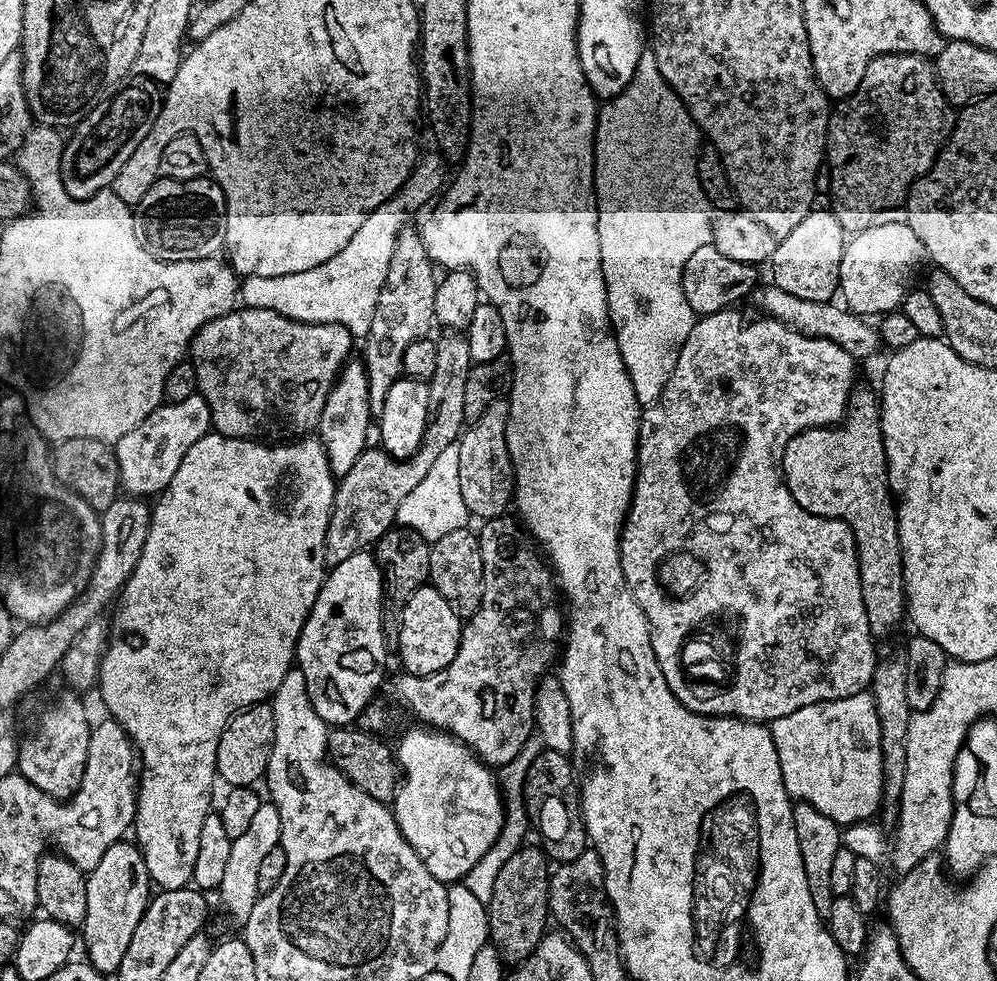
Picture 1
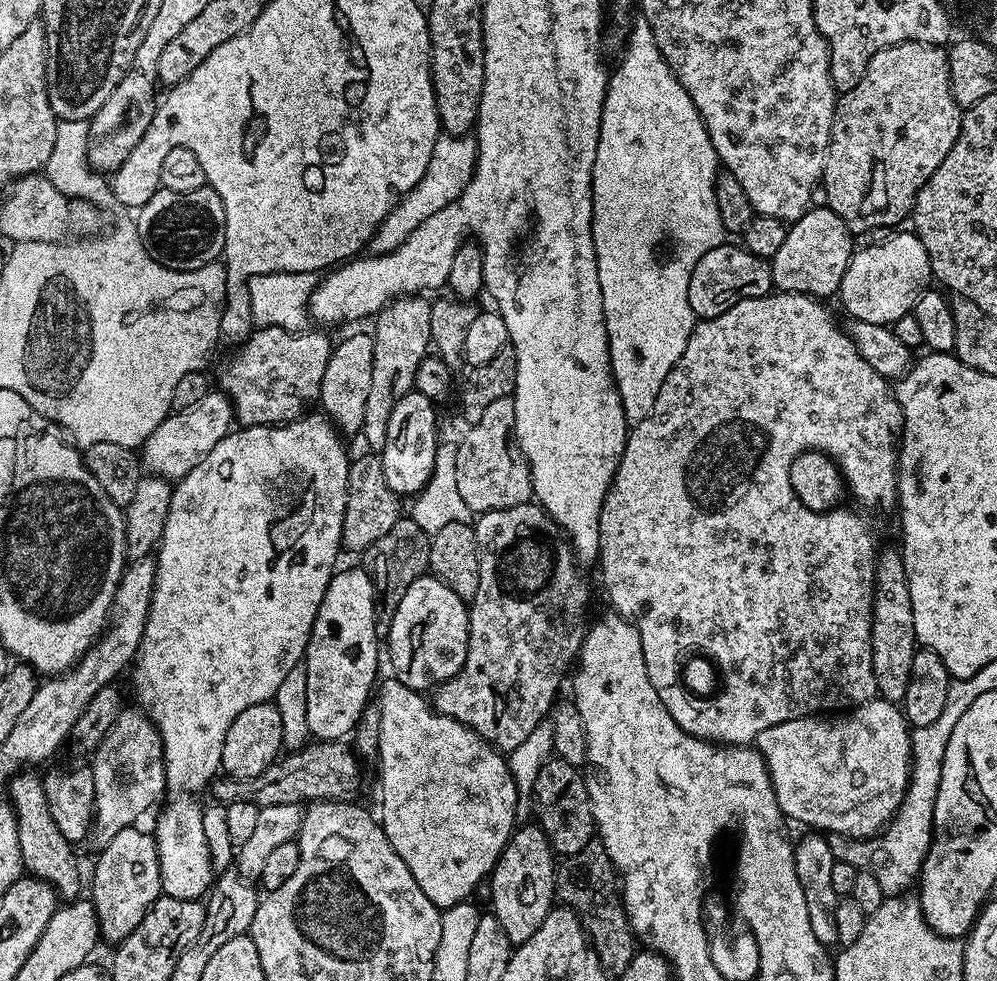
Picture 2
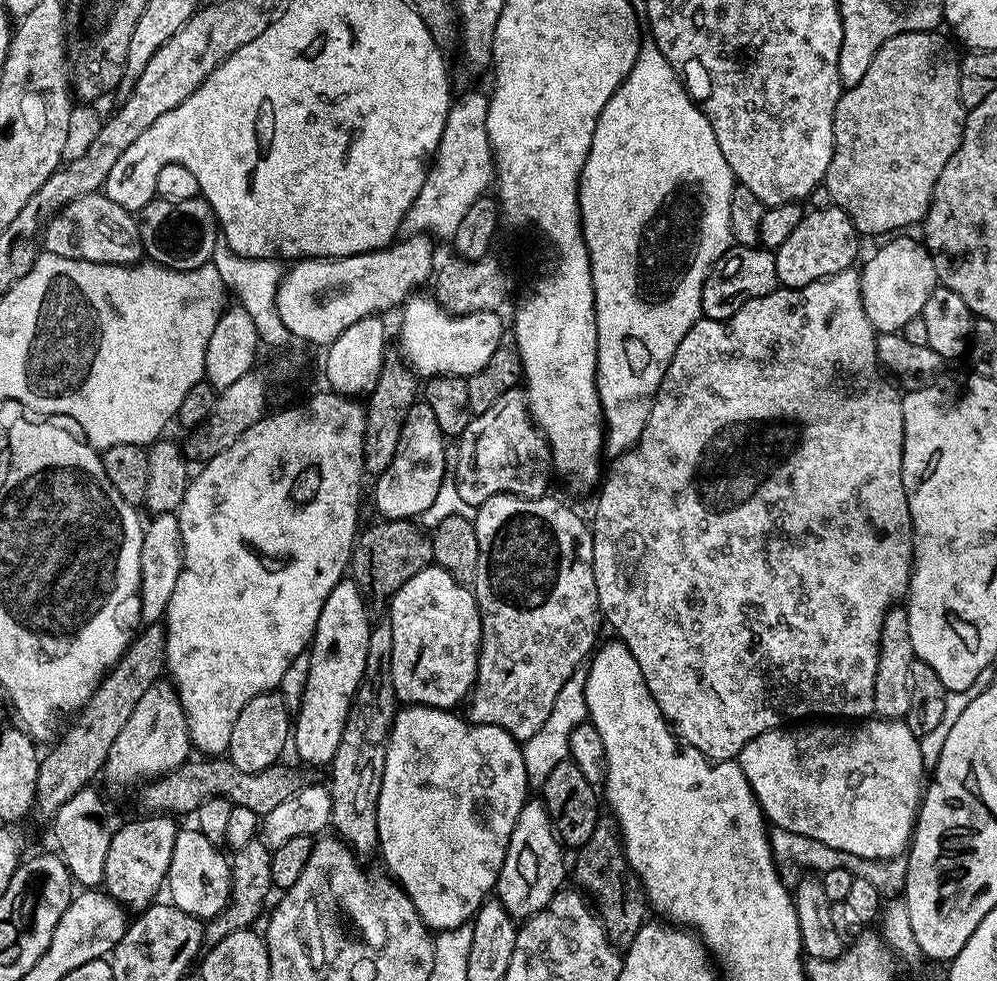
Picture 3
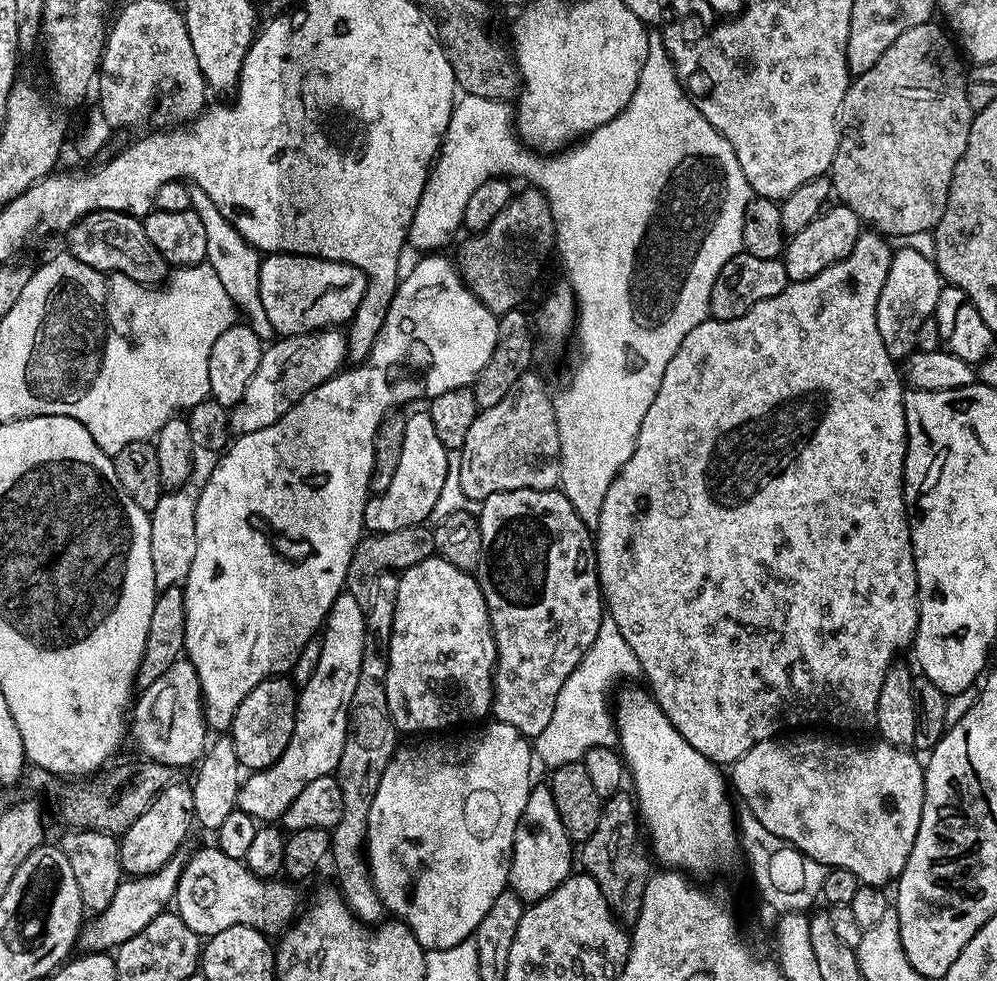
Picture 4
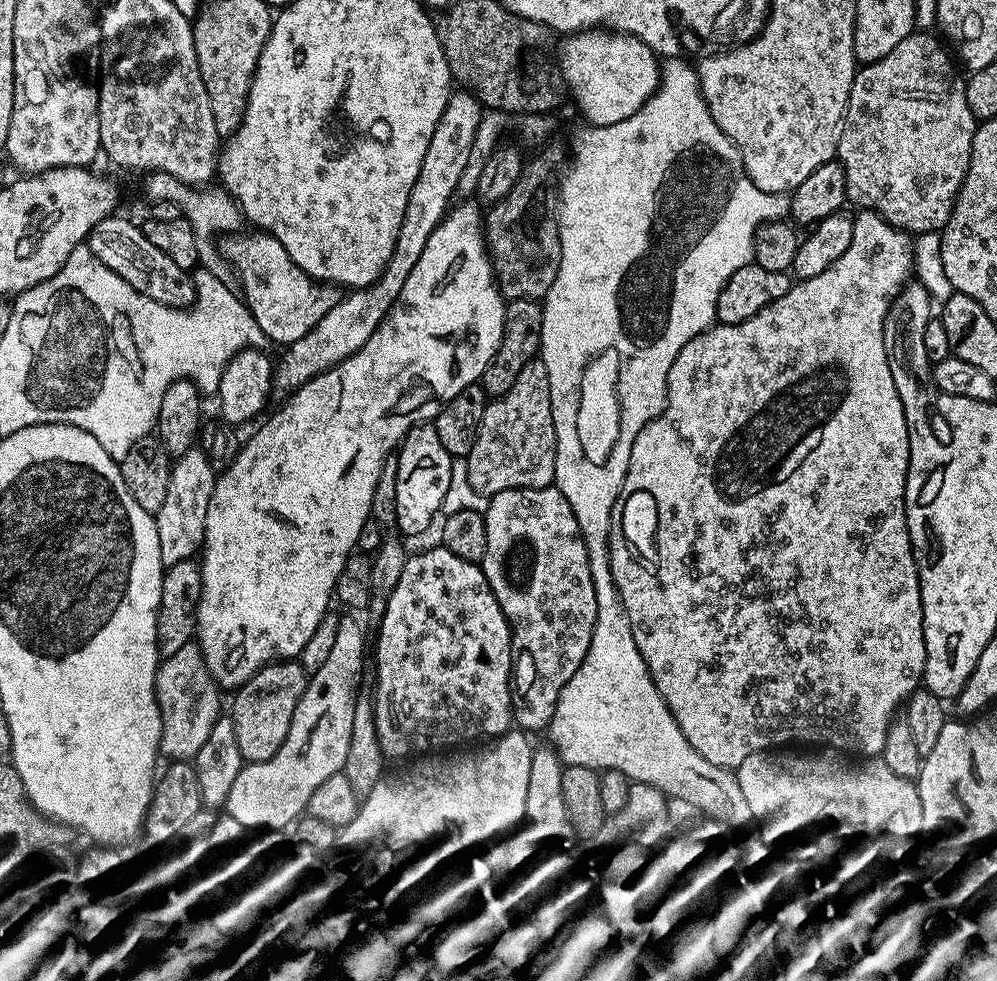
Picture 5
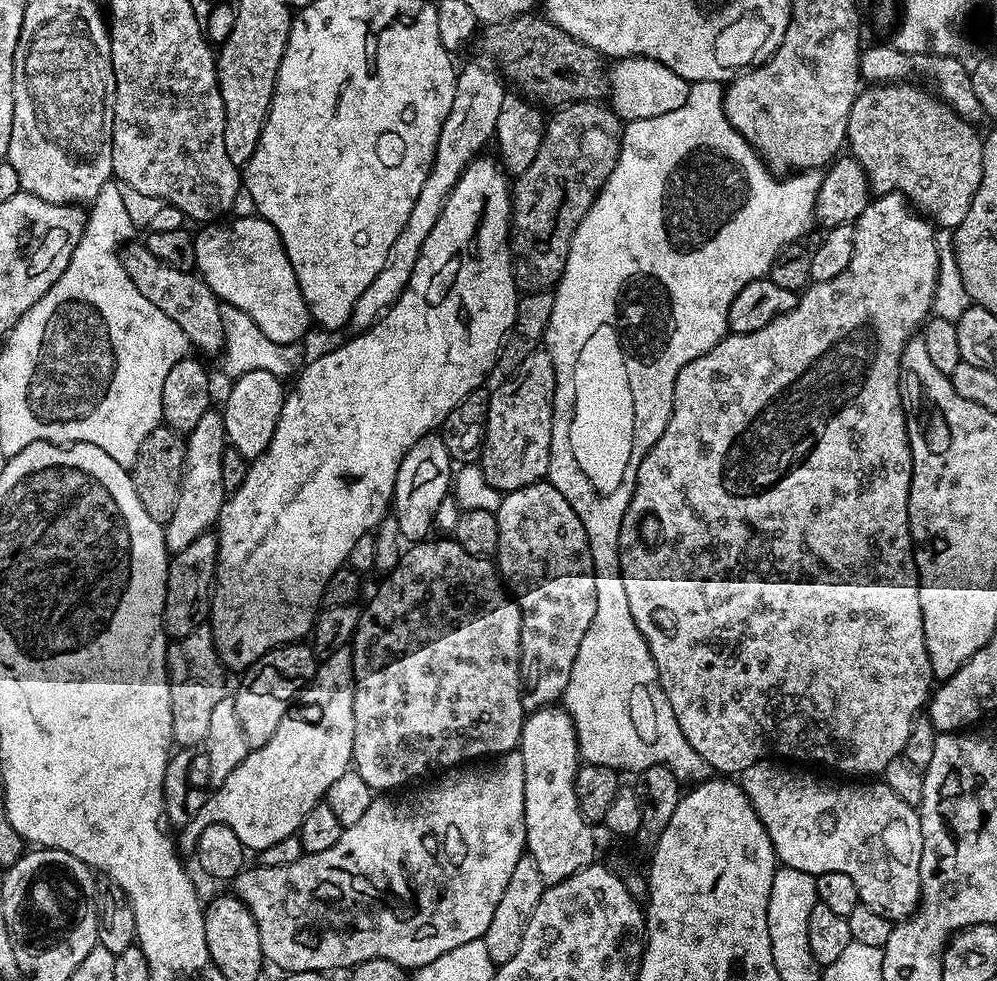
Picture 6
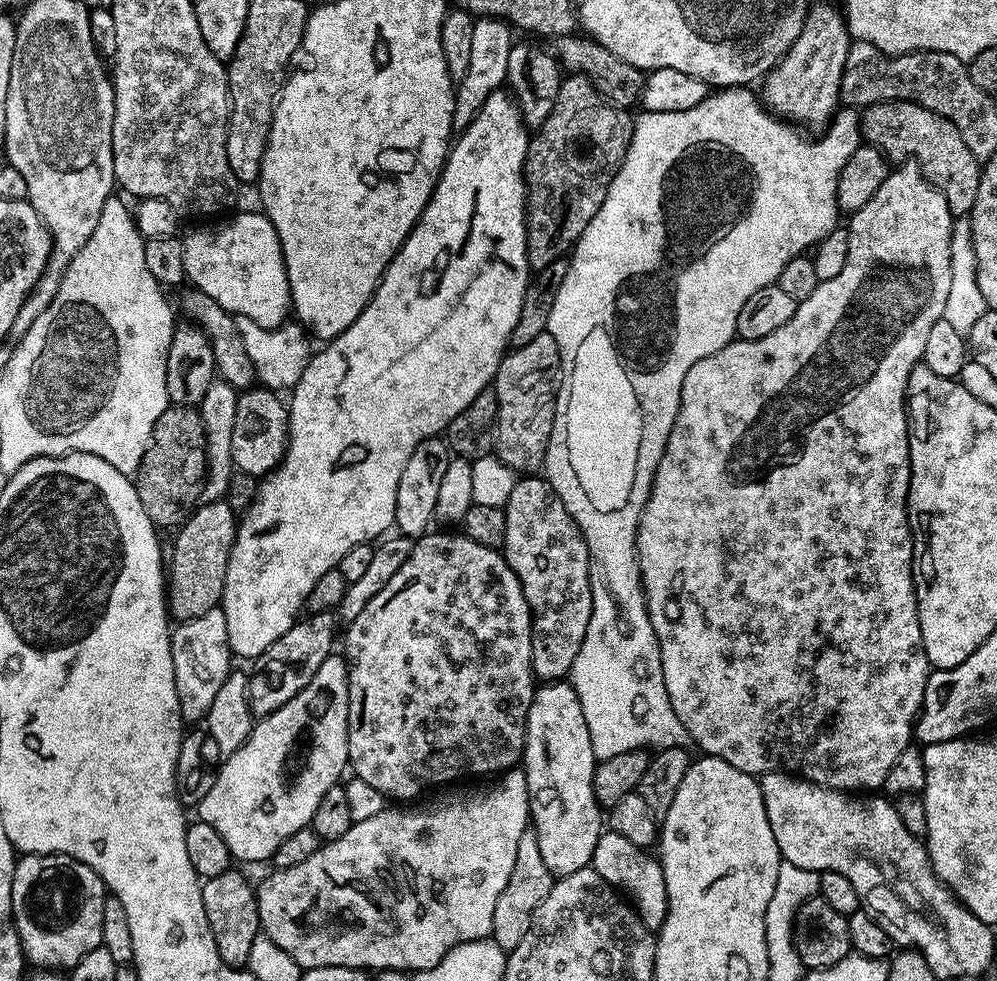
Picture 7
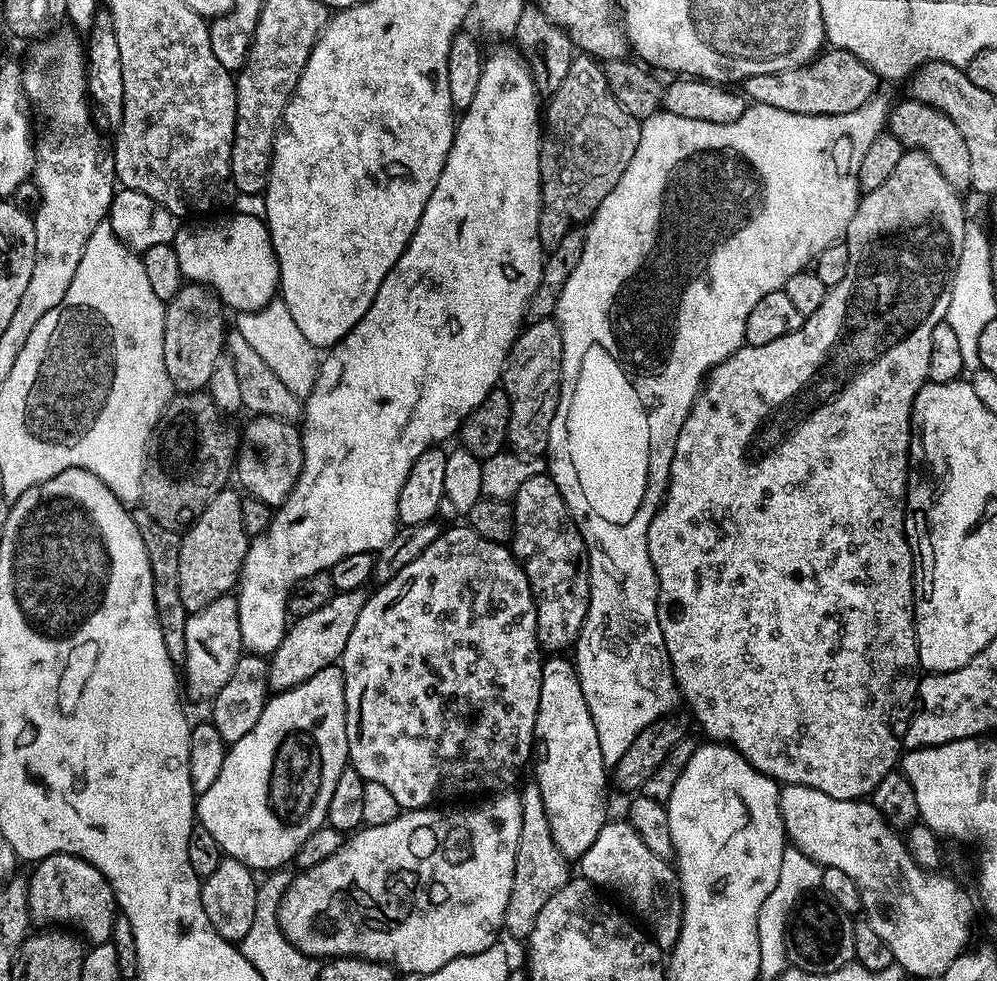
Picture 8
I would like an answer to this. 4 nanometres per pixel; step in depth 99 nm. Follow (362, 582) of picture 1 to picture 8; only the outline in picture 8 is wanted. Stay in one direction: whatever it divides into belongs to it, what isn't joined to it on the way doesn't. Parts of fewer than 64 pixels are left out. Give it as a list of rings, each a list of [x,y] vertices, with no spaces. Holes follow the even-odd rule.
[[[333,666],[318,670],[314,678],[290,690],[269,695],[262,718],[254,722],[254,730],[229,747],[214,786],[199,793],[196,805],[199,827],[210,830],[225,857],[242,862],[247,868],[283,869],[295,861],[302,842],[306,842],[314,830],[325,827],[338,774],[342,774],[346,767],[349,767],[349,762],[344,670]]]

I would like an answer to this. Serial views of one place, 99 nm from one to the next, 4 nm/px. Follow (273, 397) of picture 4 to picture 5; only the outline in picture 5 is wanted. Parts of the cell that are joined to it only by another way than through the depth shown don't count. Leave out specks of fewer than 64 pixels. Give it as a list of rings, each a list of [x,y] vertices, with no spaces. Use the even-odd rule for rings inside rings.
[[[456,90],[449,96],[446,110],[430,138],[426,158],[422,158],[418,178],[410,190],[410,198],[402,214],[402,226],[398,226],[390,262],[386,262],[377,280],[349,291],[328,311],[326,318],[318,321],[305,336],[298,338],[298,342],[287,345],[285,352],[288,353],[280,361],[277,359],[274,364],[272,387],[277,393],[295,392],[297,388],[310,382],[310,378],[350,358],[355,352],[362,350],[366,342],[370,342],[370,334],[378,330],[385,316],[391,312],[398,294],[402,294],[406,278],[410,278],[410,273],[414,271],[414,266],[422,255],[422,249],[425,248],[426,242],[430,242],[430,234],[434,234],[434,230],[450,210],[453,203],[452,195],[454,197],[457,195],[460,179],[472,157],[472,147],[478,134],[481,115],[482,105],[471,92]]]

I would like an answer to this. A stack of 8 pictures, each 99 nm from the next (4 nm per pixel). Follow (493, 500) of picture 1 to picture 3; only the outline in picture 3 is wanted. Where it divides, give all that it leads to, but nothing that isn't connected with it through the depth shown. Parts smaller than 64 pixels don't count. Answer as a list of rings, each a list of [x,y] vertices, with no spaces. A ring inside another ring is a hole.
[[[523,387],[506,390],[490,410],[478,412],[458,437],[454,452],[454,479],[462,502],[479,506],[486,498],[498,494],[524,496],[527,500],[549,491],[548,479],[553,479],[552,450],[544,435],[532,421],[528,397]]]

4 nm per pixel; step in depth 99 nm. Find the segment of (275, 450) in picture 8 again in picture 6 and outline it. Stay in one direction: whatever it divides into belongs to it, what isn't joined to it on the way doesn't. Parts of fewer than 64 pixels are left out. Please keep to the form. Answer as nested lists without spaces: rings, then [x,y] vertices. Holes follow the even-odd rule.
[[[266,370],[247,371],[246,374],[235,377],[231,384],[233,386],[229,390],[224,402],[224,408],[222,407],[220,412],[223,418],[223,426],[227,432],[229,445],[234,447],[246,459],[253,460],[264,452],[266,446],[269,445],[270,438],[273,437],[274,426],[277,425],[284,405],[286,388],[285,385],[282,386],[281,377]]]

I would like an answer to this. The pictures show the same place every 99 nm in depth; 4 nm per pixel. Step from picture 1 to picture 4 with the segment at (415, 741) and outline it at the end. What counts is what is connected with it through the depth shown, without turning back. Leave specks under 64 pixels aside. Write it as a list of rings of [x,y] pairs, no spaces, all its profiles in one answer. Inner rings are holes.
[[[499,722],[485,723],[480,736],[452,736],[456,734],[432,734],[420,738],[417,744],[397,747],[392,761],[386,766],[382,778],[378,782],[378,790],[374,794],[374,802],[370,802],[370,818],[368,819],[368,838],[366,841],[366,859],[368,873],[372,876],[372,885],[384,903],[385,909],[400,923],[405,924],[414,934],[416,941],[425,950],[458,946],[458,942],[469,939],[476,928],[486,918],[486,910],[494,906],[494,898],[508,888],[508,871],[512,861],[512,847],[516,837],[516,827],[520,825],[522,810],[526,810],[526,798],[534,787],[532,780],[532,760],[534,764],[534,748],[529,737],[524,736],[514,726],[506,726]]]

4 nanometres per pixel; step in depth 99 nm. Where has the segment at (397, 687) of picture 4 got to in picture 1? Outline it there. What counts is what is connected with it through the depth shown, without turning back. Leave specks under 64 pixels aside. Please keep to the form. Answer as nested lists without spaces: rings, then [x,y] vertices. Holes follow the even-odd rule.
[[[425,586],[414,590],[408,601],[400,609],[400,646],[398,655],[404,665],[403,671],[415,676],[429,676],[454,662],[454,654],[458,654],[462,618],[438,594],[438,590]]]

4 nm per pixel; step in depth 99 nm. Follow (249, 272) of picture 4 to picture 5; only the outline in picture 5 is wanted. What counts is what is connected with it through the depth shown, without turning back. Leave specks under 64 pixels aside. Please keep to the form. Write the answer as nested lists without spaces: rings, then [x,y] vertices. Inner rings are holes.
[[[165,172],[151,173],[145,180],[148,181],[144,184],[144,192],[149,196],[149,201],[174,202],[174,206],[178,206],[181,216],[190,222],[190,226],[194,226],[194,238],[198,238],[199,267],[205,268],[208,271],[205,273],[211,279],[229,286],[235,285],[237,283],[235,271],[218,247],[218,236],[216,240],[216,232],[232,234],[239,229],[236,228],[239,224],[245,223],[244,214],[236,204],[235,196],[231,196],[229,192],[223,190],[208,192],[212,190],[204,186],[178,182],[178,178]]]

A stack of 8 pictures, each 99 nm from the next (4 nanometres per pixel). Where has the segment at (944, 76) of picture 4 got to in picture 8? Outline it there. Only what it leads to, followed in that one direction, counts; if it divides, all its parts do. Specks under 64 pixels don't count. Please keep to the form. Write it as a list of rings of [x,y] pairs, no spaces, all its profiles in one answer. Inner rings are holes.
[[[904,98],[897,108],[895,105],[889,111],[886,128],[894,134],[894,138],[898,138],[898,142],[904,144],[905,149],[924,152],[957,192],[964,194],[971,189],[970,150],[966,150],[962,133],[958,131],[958,126],[954,126],[954,122],[950,122],[950,118],[946,118],[946,114],[934,110],[934,106],[926,106],[917,100]]]

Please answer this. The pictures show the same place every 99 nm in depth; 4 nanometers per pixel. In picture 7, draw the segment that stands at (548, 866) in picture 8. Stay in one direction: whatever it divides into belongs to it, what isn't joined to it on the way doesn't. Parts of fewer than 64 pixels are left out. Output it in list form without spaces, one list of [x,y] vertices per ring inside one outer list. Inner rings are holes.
[[[531,830],[524,832],[518,842],[518,855],[514,857],[514,870],[510,870],[510,882],[506,882],[506,890],[498,894],[498,903],[494,905],[494,922],[490,939],[498,942],[498,946],[502,946],[505,954],[513,952],[518,942],[526,938],[526,930],[530,930],[534,910],[542,906],[542,898],[550,894],[553,883],[554,877],[550,870],[546,870],[546,861],[542,859],[535,832]]]

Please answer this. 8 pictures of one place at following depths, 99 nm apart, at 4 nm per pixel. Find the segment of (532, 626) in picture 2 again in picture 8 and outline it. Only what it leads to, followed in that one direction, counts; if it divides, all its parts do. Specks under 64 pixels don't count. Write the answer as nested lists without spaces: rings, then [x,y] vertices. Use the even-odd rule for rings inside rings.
[[[547,474],[526,478],[512,509],[516,529],[510,547],[513,556],[524,568],[536,603],[537,645],[548,654],[567,653],[580,637],[586,614],[592,606],[588,551],[584,539],[568,512],[558,486]]]

